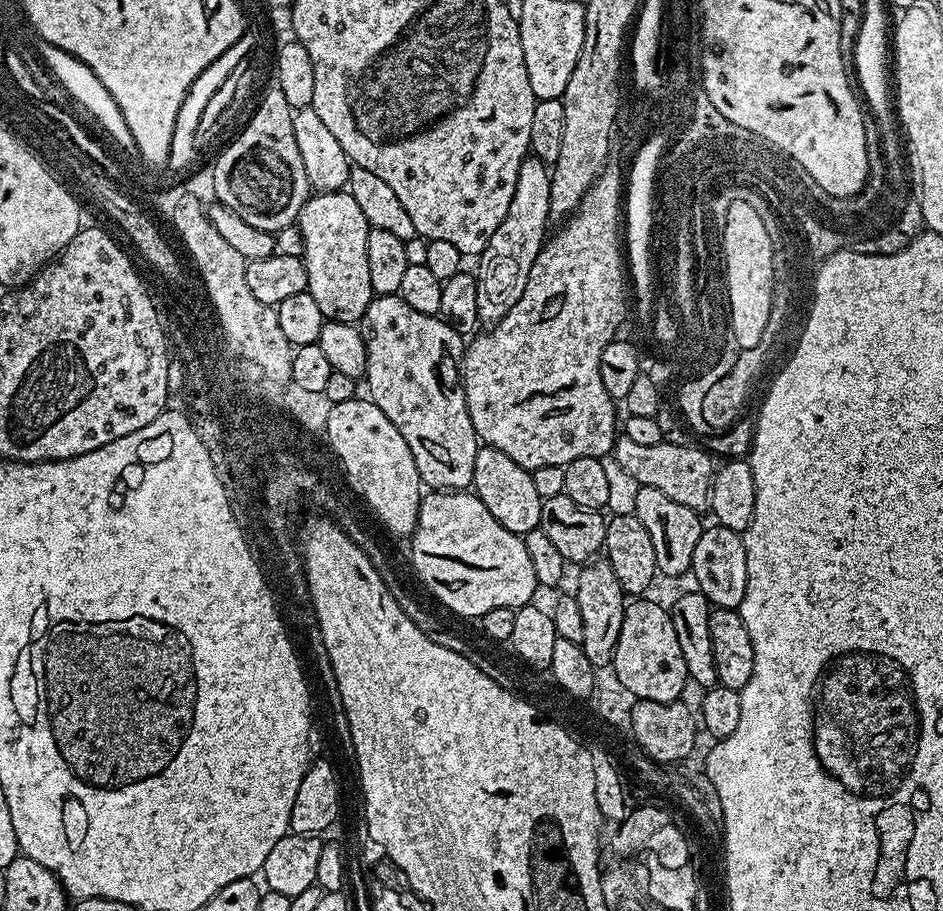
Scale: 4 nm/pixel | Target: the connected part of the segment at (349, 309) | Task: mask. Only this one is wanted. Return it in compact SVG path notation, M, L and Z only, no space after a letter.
M347 190L339 192L321 192L309 195L306 206L302 206L298 221L304 239L304 255L302 257L308 275L307 292L318 302L325 321L337 320L347 324L363 321L366 310L373 298L370 286L370 261L366 254L368 242L368 223L366 214L362 214L358 202L354 202L352 193Z

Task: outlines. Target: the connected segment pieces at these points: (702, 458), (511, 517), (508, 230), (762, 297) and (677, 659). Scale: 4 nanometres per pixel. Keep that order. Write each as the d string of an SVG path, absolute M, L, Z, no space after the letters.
M620 434L617 435L616 444L610 455L617 460L618 466L622 466L622 469L636 480L639 487L654 486L654 490L674 498L674 502L682 502L682 506L704 510L708 508L714 460L703 447L700 448L671 442L658 446L641 446L638 442L633 442L632 439Z
M487 446L477 447L472 488L476 497L482 502L482 506L486 506L486 510L490 510L490 514L494 514L496 521L502 526L506 526L506 530L523 534L540 527L541 498L538 490L534 490L531 471L518 466L518 462L514 462L514 458L509 458L507 454L502 454L502 450L494 450Z
M527 155L518 168L518 183L514 186L514 198L510 198L510 210L502 218L502 226L490 234L484 251L478 257L480 265L474 268L477 286L477 318L481 325L497 324L510 306L522 298L526 290L526 278L530 278L530 266L538 258L540 249L550 232L550 182L552 174L549 165L543 164L537 156Z
M732 201L726 210L724 246L728 267L726 304L730 309L730 336L737 349L751 350L758 345L770 315L778 265L774 262L771 235L766 234L765 223L749 201Z
M636 598L625 603L622 614L622 628L618 630L618 640L614 646L614 654L610 667L615 672L615 678L634 695L636 700L650 702L670 702L683 697L684 684L689 683L686 661L682 659L682 650L678 647L678 633L674 630L672 613L656 600Z

